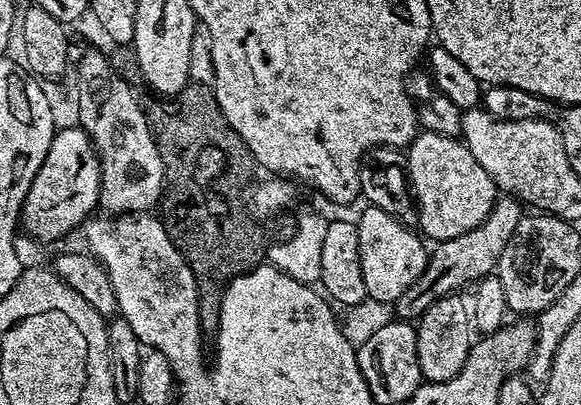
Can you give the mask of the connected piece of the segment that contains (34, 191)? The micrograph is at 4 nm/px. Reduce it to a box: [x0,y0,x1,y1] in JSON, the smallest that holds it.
[21,124,101,242]

